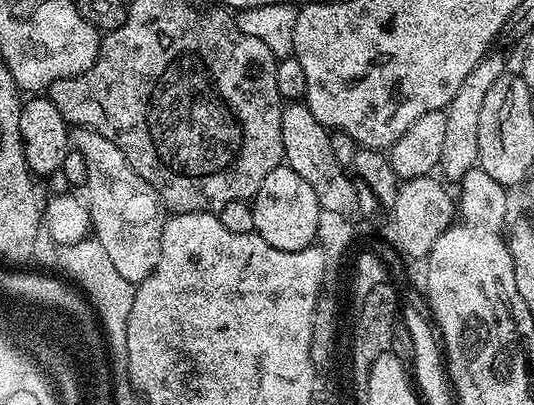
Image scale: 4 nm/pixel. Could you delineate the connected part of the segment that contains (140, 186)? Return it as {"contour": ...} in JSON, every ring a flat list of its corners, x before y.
{"contour":[[76,127,71,132,71,143,74,151,79,151,83,168,87,171,85,200,89,205,94,239,99,241,105,254,109,254,117,274,138,286,153,274,161,258,165,205,153,186,149,186,149,182,129,166,125,154,117,150,109,138,101,138,101,134,88,128]]}

